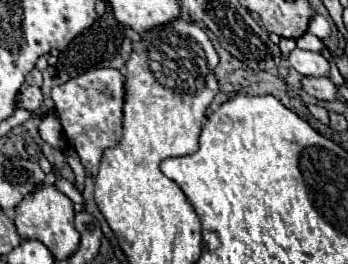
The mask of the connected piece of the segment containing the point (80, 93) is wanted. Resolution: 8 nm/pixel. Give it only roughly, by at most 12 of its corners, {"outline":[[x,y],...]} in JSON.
{"outline":[[93,69],[53,87],[85,171],[121,139],[123,75]]}

